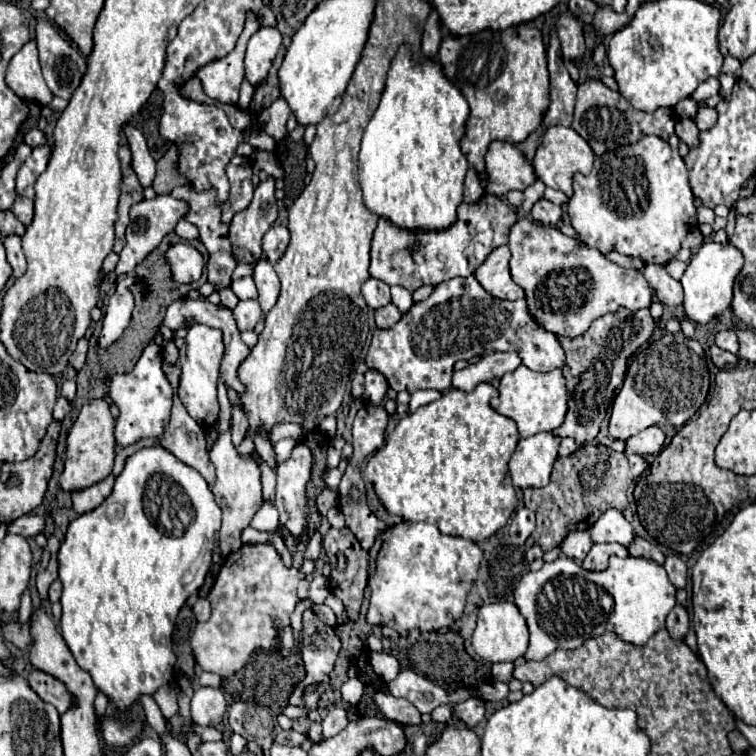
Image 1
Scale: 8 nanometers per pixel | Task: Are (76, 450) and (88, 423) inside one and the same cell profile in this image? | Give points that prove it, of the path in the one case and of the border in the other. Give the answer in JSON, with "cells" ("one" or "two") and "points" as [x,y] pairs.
{"cells":"one","points":[[75,449]]}

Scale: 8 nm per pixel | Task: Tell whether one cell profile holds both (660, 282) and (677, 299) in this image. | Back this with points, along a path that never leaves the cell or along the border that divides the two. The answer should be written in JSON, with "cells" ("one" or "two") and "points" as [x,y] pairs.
{"cells":"one","points":[[667,292]]}

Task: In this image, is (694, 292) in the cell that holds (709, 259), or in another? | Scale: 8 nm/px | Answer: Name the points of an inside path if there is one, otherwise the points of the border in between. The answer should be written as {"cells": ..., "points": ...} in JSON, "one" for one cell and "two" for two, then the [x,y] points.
{"cells":"one","points":[[700,267]]}

